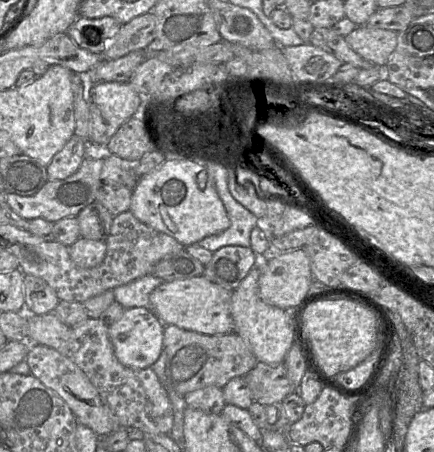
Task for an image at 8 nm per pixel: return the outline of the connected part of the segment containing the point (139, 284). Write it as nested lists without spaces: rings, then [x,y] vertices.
[[[152,274],[138,278],[113,289],[115,301],[124,309],[142,307],[151,309],[150,294],[165,281]]]

